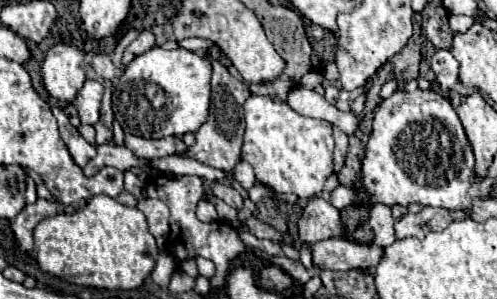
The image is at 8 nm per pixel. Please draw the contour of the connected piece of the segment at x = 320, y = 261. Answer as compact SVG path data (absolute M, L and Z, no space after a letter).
M330 238L326 242L316 242L312 246L314 264L328 270L352 270L362 268L374 272L380 260L384 258L384 250L380 246L360 246L348 242L346 238Z

